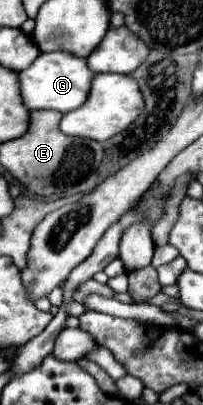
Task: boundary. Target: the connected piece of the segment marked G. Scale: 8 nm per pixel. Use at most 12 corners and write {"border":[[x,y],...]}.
{"border":[[69,52],[19,72],[29,110],[85,104],[95,72]]}

